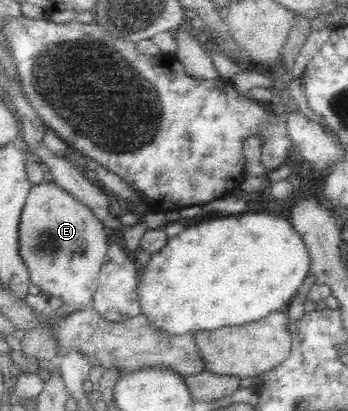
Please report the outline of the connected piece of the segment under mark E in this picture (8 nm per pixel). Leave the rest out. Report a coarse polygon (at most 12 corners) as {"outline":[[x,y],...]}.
{"outline":[[53,180],[17,226],[29,282],[92,307],[109,230]]}

